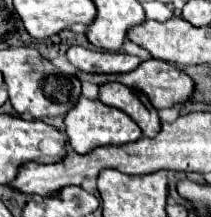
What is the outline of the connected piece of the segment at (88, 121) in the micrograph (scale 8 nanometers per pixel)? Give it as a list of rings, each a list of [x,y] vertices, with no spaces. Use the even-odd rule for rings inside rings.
[[[84,96],[64,116],[64,124],[66,124],[68,140],[74,148],[74,152],[78,152],[78,154],[88,154],[96,146],[120,146],[120,144],[136,142],[138,138],[142,138],[142,130],[126,112],[122,112],[118,108],[108,108],[100,100],[88,100]]]

